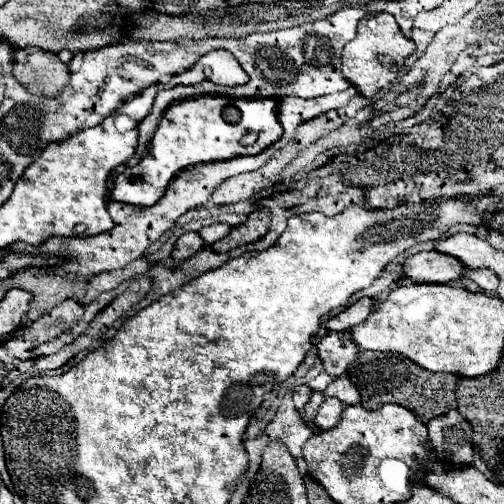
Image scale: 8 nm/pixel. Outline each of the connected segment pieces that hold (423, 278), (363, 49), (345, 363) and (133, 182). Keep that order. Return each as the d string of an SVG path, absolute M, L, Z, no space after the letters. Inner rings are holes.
M430 250L420 252L404 262L404 276L414 282L430 282L430 284L448 284L458 278L464 278L466 274L464 264L460 264L452 256L444 256L442 252Z
M376 12L376 14L368 14L360 20L358 24L358 34L354 40L350 40L344 46L342 52L342 74L346 76L348 82L352 82L356 86L356 90L366 96L366 98L374 98L374 94L380 88L386 88L388 84L392 84L398 76L398 70L404 64L404 58L410 56L414 52L414 42L408 40L392 14L388 12Z
M328 332L316 348L324 372L336 378L348 370L348 366L356 360L360 352L356 344L352 344L352 336L348 336L348 332Z
M198 96L176 102L164 112L148 154L136 166L116 174L110 198L136 206L152 206L164 196L172 176L186 166L258 154L280 136L282 126L276 116L276 100L272 98ZM250 132L256 134L256 140L254 144L244 144L242 138Z

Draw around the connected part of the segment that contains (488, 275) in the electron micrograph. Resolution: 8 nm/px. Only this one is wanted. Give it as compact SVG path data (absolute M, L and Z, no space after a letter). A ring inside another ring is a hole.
M478 268L478 270L468 270L466 272L468 278L472 278L484 292L492 294L496 290L496 282L494 282L494 272L488 268Z

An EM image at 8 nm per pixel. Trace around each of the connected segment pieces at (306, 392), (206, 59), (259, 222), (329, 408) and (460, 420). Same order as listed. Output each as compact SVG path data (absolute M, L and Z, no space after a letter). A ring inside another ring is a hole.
M298 386L298 388L294 390L294 406L296 406L298 410L304 410L304 406L306 406L308 400L310 400L310 394L312 394L312 390L310 390L308 386Z
M212 50L192 66L192 84L202 82L204 78L220 86L238 86L250 80L228 50Z
M254 210L252 214L248 214L248 220L244 224L234 226L232 232L224 240L218 240L216 244L212 244L212 250L214 252L230 252L232 248L238 248L242 244L256 242L268 232L268 228L270 228L270 212Z
M326 398L324 404L320 406L318 414L316 414L316 426L320 430L330 430L334 428L338 422L340 422L340 416L344 412L344 404L340 404L340 400L334 400L334 398Z
M458 410L430 420L428 436L432 448L444 454L444 458L452 460L454 464L472 464L472 426L468 420L464 420L464 416L460 416Z

